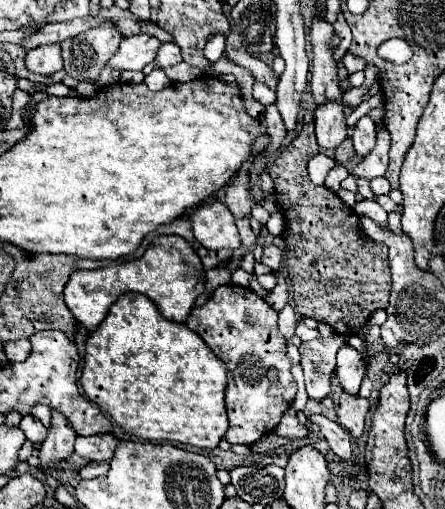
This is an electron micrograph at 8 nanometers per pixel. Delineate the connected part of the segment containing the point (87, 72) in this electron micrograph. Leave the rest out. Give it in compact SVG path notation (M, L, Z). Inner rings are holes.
M105 20L101 26L75 38L67 38L61 42L63 70L77 82L95 80L107 60L117 52L121 38L123 36L113 26L113 20Z

